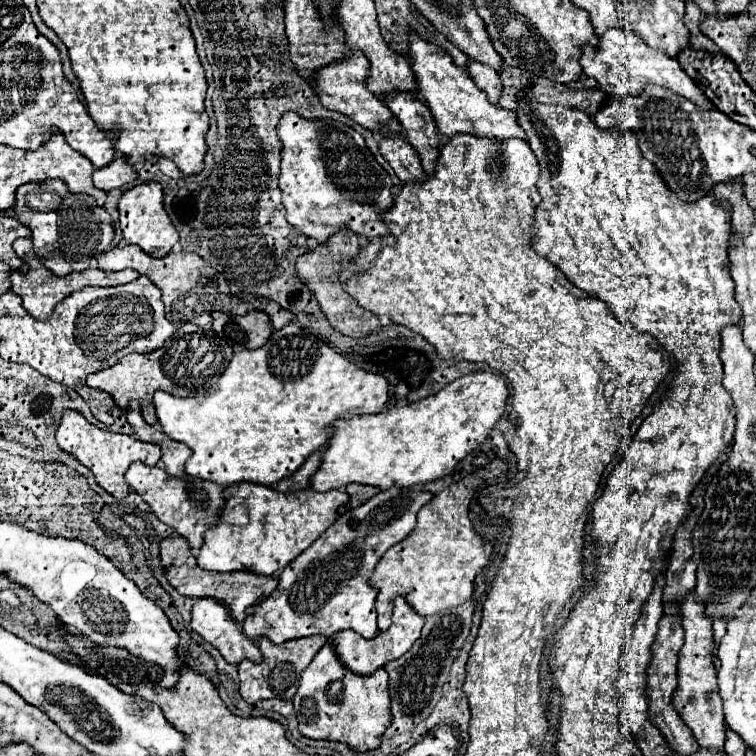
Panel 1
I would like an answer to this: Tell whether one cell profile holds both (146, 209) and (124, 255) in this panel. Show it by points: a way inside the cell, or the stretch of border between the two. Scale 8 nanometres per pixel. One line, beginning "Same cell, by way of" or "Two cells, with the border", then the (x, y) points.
Two cells, with the border (127, 245), (139, 246), (143, 252), (153, 256), (153, 258), (164, 258), (175, 249)

